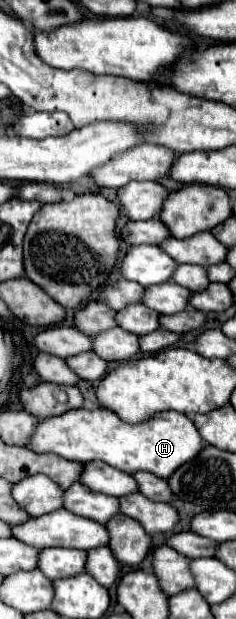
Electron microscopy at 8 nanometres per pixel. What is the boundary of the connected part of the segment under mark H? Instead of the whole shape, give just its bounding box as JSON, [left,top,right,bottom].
[31,408,205,478]

